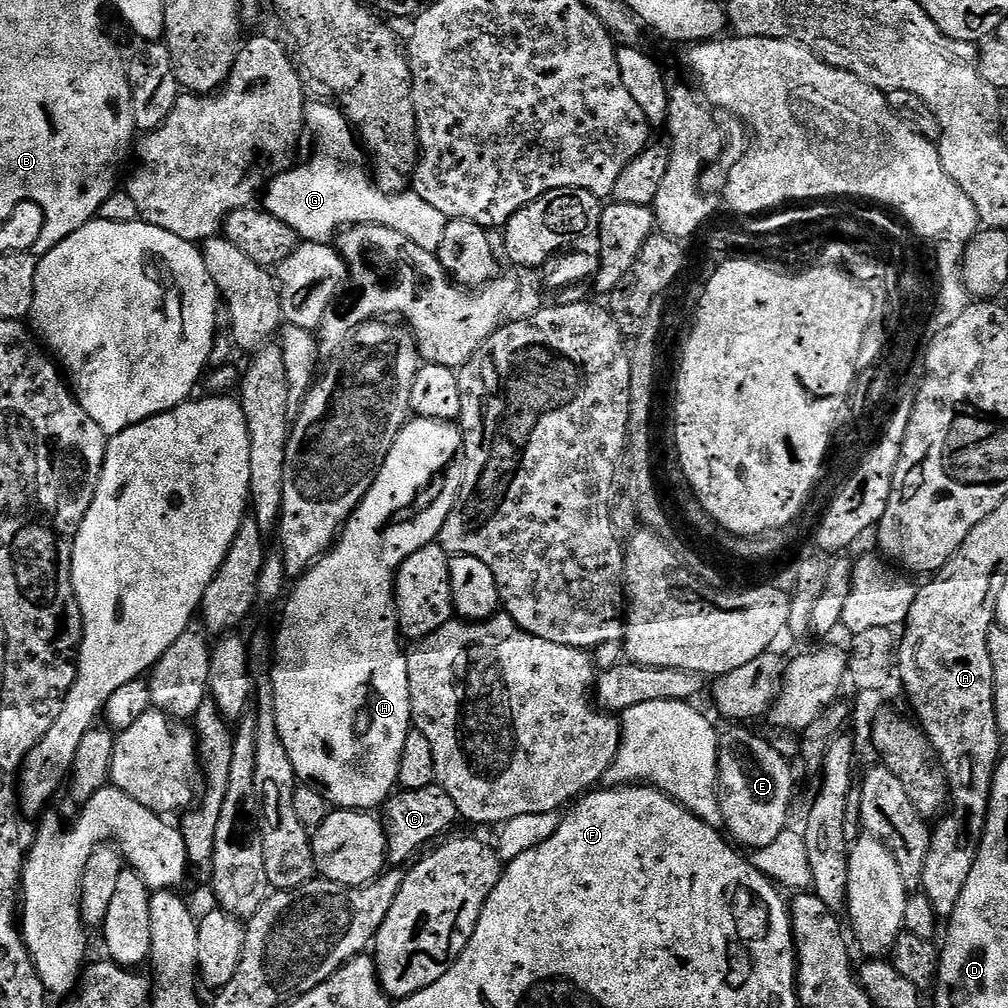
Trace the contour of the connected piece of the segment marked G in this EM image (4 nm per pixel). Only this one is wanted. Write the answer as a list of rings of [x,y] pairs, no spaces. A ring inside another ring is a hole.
[[[307,101],[304,123],[314,140],[314,152],[306,164],[302,162],[289,168],[269,183],[263,197],[265,200],[262,200],[265,211],[294,229],[297,237],[305,243],[329,244],[339,230],[368,224],[386,226],[427,252],[436,252],[449,222],[448,217],[425,199],[418,198],[415,191],[392,195],[372,184],[365,149],[337,105]]]

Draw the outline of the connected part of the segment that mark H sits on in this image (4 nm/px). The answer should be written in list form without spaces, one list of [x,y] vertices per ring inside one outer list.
[[[409,419],[398,434],[390,454],[386,454],[386,462],[382,462],[374,486],[370,486],[366,498],[362,498],[362,502],[356,507],[352,517],[341,528],[340,535],[336,537],[336,543],[332,545],[332,549],[313,568],[309,568],[303,576],[295,581],[296,589],[294,589],[294,584],[283,601],[284,617],[280,620],[280,633],[274,636],[274,663],[271,665],[273,668],[270,673],[274,690],[274,714],[278,718],[278,734],[282,738],[282,746],[286,746],[286,754],[290,754],[290,766],[294,766],[297,781],[301,785],[318,789],[327,798],[329,805],[335,806],[337,809],[379,809],[388,797],[393,795],[394,789],[397,787],[398,762],[402,758],[402,746],[406,746],[406,738],[413,727],[413,722],[410,710],[410,686],[408,685],[408,657],[405,649],[400,649],[402,637],[400,623],[396,617],[396,578],[394,574],[400,569],[402,562],[406,562],[406,558],[410,558],[410,554],[422,550],[439,537],[450,510],[460,496],[460,487],[463,481],[464,434],[460,430],[459,423],[451,420]]]

